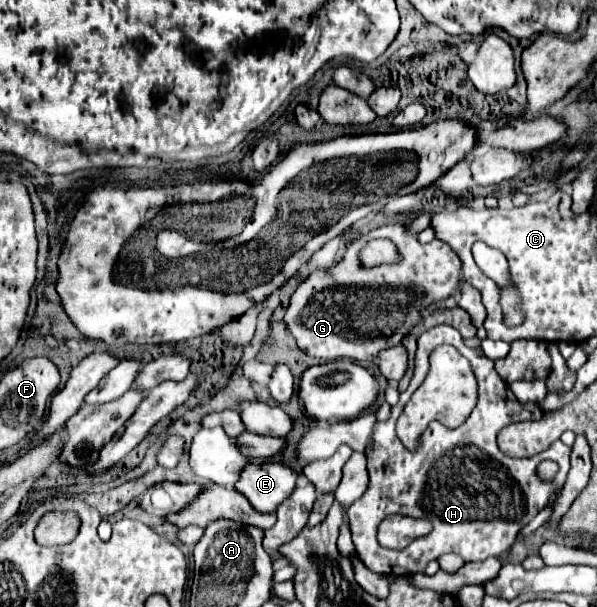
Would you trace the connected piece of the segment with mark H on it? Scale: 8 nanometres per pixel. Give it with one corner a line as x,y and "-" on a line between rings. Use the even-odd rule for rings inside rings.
441,325
441,327
433,327
429,331
425,331
419,337
419,349
417,349
417,359
415,359
415,375
407,387
405,393
401,393
399,403
393,407
393,413
389,417
389,421
385,423
377,423
375,431
373,431
373,445
369,447
371,451
367,453
367,471
369,471
369,487
367,491
347,509
347,519
349,519
349,527
351,527
351,535
353,535
353,543
357,549
357,557
365,563
367,569
379,573
379,575
391,575
391,577
401,577
401,575
413,575
417,571
421,571
431,559
439,559
439,555
445,553
457,553
463,555
463,559
487,559
487,557
499,557
505,551
509,551
519,535
519,531
549,503
549,497
561,489
565,485
567,473
569,473
569,455
571,455
571,447
563,445
561,441
555,441
551,445
551,449
537,453
533,457
527,459
515,459
515,457
507,457
499,451
497,447
497,433
499,429
503,429
505,425
509,425
514,421
539,420
543,416
543,411
537,403
525,403
521,405
509,391
507,383
503,379
499,379
499,375
495,375
495,367
493,361
487,357
477,355
473,349
469,349
463,343
463,337
459,335
459,331
455,331
453,327
-
439,343
449,343
453,345
459,353
463,353
463,357
471,363
471,369
475,373
477,379
477,405
475,411
469,415
469,419
459,427
459,429
445,429
441,425
431,425
427,429
427,433
423,435
423,445
419,447
419,451
409,451
403,443
399,443
399,437
395,433
395,423
403,411
403,407
407,405
407,401
411,399
411,395
415,393
415,389
423,383
423,379
427,377
429,371
429,355
431,351
439,345
-
545,459
553,459
559,463
559,473
553,481
541,481
537,477
535,467
545,461
-
391,513
401,513
407,517
425,517
427,521
431,521
433,531
425,537
415,539
405,551
395,551
395,549
385,549
379,545
377,541
377,527
379,523
391,515

